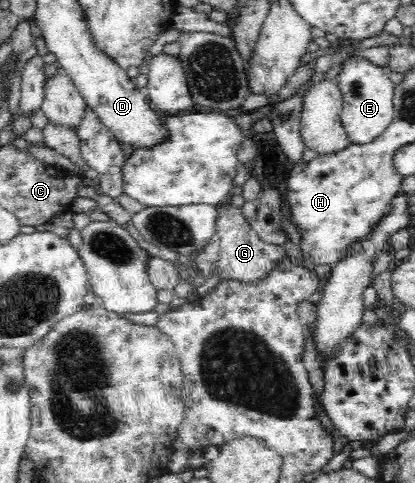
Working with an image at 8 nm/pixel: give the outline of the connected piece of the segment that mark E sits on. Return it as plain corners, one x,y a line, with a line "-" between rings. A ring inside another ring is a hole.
362,57
351,58
343,64
337,79
343,94
340,124
344,127
345,142
350,147
359,147
379,139
380,135
390,126
395,114
394,83
390,81
383,67
372,64

